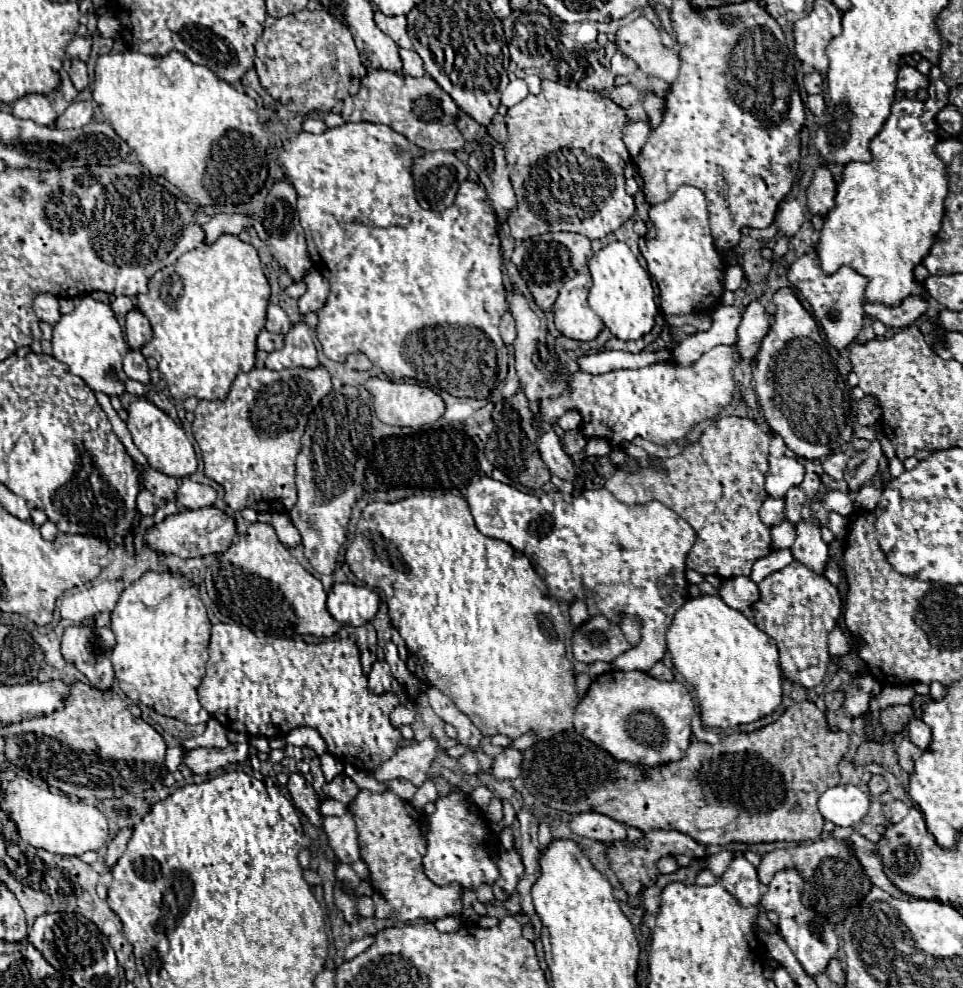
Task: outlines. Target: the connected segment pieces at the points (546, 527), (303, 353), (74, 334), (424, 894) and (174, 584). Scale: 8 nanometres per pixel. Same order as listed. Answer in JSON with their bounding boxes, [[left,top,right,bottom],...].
[[465,477,695,671],[265,321,317,371],[53,295,129,395],[349,791,461,923],[111,571,211,725]]

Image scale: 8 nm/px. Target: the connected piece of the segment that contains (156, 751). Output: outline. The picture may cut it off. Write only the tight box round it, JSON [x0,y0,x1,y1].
[5,683,167,799]

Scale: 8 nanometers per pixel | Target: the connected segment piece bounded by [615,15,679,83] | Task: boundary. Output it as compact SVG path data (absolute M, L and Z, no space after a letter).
M637 17L629 25L621 27L615 35L617 49L631 57L647 75L659 75L667 83L673 83L679 75L679 55L669 51L661 43L659 29L645 17Z

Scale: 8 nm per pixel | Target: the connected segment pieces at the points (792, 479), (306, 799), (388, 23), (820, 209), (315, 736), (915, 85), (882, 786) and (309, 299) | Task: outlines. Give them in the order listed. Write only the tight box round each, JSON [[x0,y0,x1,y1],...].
[[765,454,805,497],[287,773,323,827],[375,11,411,49],[807,165,835,215],[287,727,327,757],[897,65,929,93],[867,775,889,797],[299,269,329,315]]

